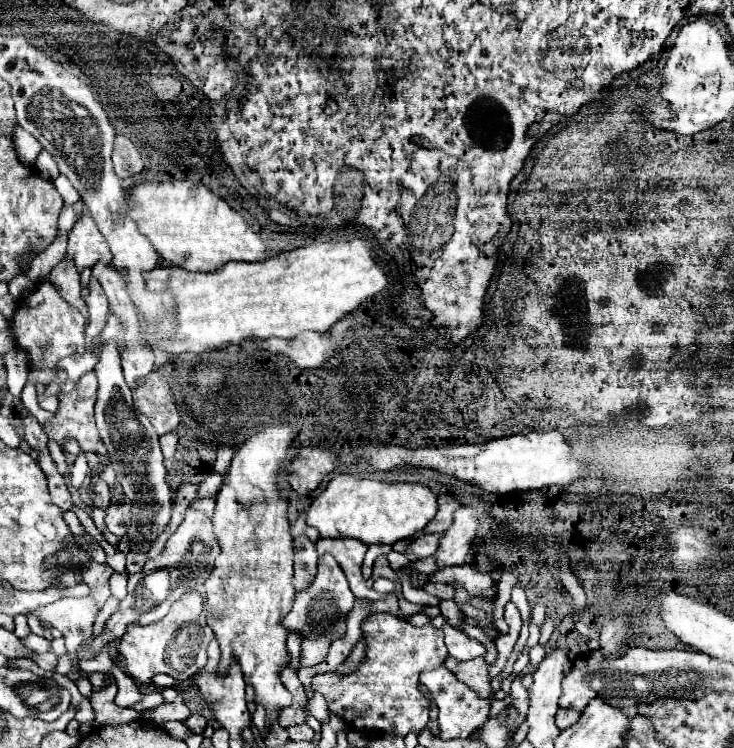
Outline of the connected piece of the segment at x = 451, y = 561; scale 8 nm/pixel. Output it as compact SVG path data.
M461 506L453 514L453 524L441 536L439 548L433 556L439 570L467 562L469 554L473 552L473 538L475 538L477 528L479 528L479 520L477 520L475 508L473 506Z

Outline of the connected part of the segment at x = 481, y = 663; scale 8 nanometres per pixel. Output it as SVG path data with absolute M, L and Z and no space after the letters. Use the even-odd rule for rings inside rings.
M447 658L445 666L449 668L449 672L463 682L465 686L469 686L471 690L475 690L479 694L479 698L487 698L491 696L491 686L489 686L489 678L487 678L487 662L485 658L473 658L467 662L459 662L455 658Z

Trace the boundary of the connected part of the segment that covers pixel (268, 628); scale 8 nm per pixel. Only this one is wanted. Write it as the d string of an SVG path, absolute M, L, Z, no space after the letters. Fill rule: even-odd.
M267 426L259 432L255 432L253 436L249 436L249 440L233 454L233 462L231 462L231 472L229 476L225 476L225 484L217 496L217 506L215 506L215 516L213 516L213 526L215 526L215 536L219 540L219 546L221 546L221 554L217 556L215 560L215 568L209 576L209 580L205 582L205 592L207 592L207 624L211 626L211 630L215 632L217 636L217 642L221 646L221 660L219 660L219 666L217 666L217 674L221 676L227 676L229 674L229 668L233 664L239 664L241 670L243 670L243 678L247 684L251 684L253 688L257 688L257 704L263 706L267 710L267 726L265 730L269 732L271 724L279 718L279 710L291 706L291 692L283 686L279 674L287 668L291 656L287 652L287 646L285 646L285 640L287 640L287 628L283 626L283 618L285 614L289 614L289 610L293 608L293 598L295 598L295 588L291 584L291 578L293 578L293 538L289 534L289 520L287 520L287 500L283 500L279 496L279 490L275 486L275 478L279 474L279 470L287 464L287 450L289 450L289 444L293 440L293 432L289 426Z

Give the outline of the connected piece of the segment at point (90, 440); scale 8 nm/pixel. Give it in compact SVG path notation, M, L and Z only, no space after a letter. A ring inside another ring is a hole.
M87 372L71 392L67 394L61 394L59 396L59 406L57 406L57 412L53 414L53 418L45 424L45 434L49 436L49 440L55 440L57 444L61 444L63 440L75 440L79 444L79 448L83 452L95 452L99 456L107 456L107 450L97 434L97 428L95 428L95 420L93 420L93 404L95 404L95 398L97 398L97 378L93 372Z

